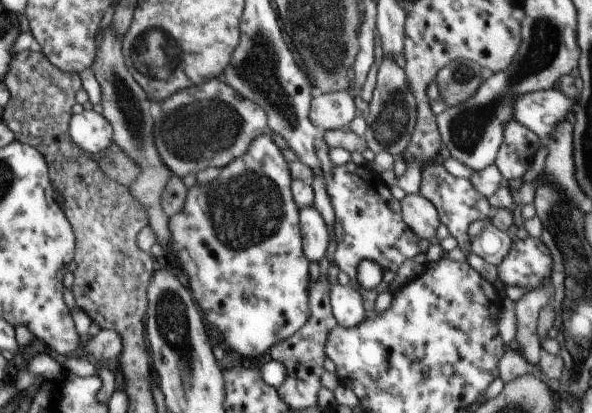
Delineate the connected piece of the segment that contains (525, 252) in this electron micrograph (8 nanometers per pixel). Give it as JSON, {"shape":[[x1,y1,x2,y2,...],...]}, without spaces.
{"shape":[[528,236,526,239,515,239,512,242,510,253,504,257,502,263,497,267,497,275,499,279,508,286,521,286,527,291,538,289,546,277,551,277,552,273,552,257,550,251,546,249,546,245,540,241,540,238]]}

